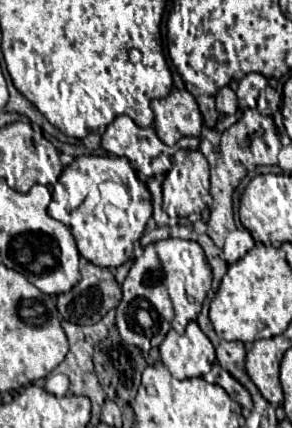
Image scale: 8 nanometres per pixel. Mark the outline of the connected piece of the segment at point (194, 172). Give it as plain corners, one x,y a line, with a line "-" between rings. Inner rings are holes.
199,149
179,151
173,157
173,169
163,181
163,203
169,215
189,217
191,213
201,213
205,207
205,195
209,193
209,163

